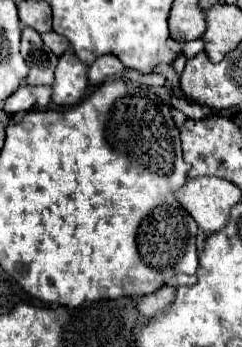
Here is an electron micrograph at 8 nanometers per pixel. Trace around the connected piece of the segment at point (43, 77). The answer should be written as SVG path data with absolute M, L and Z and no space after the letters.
M31 27L23 29L21 35L21 55L27 65L31 65L27 79L23 81L25 85L51 85L53 83L53 73L57 67L59 57L45 47L41 41L41 35L33 31Z

